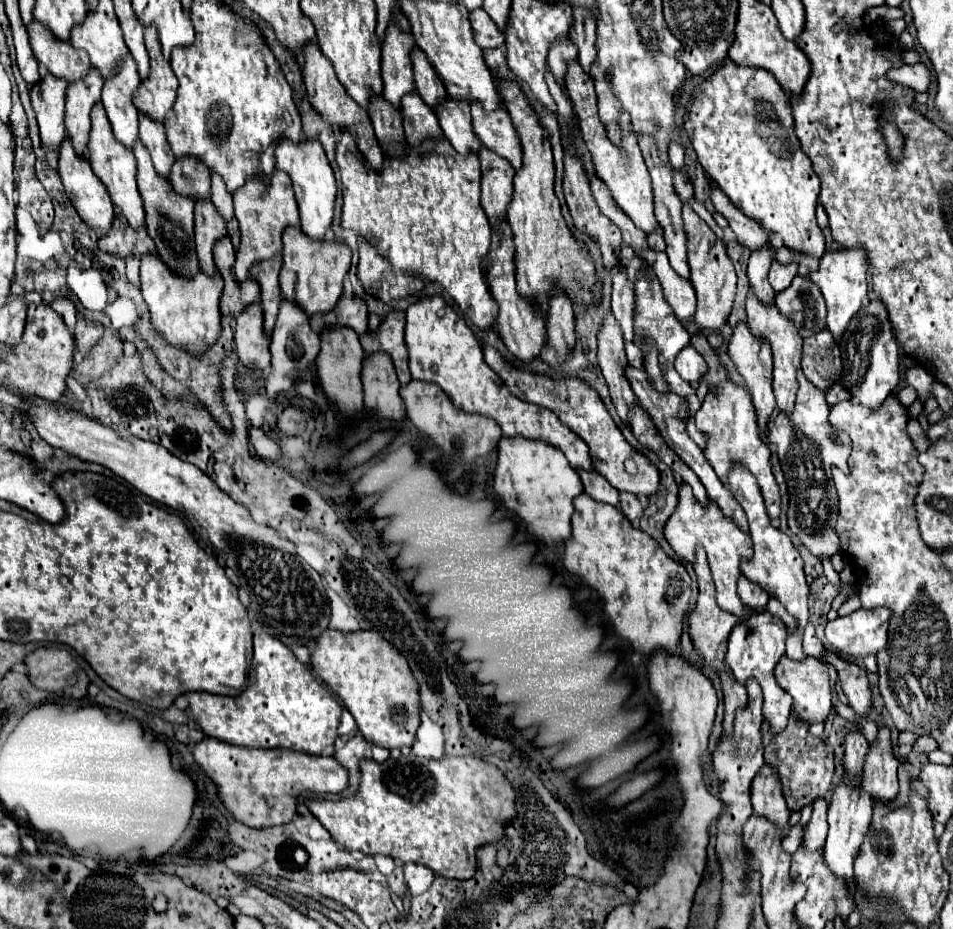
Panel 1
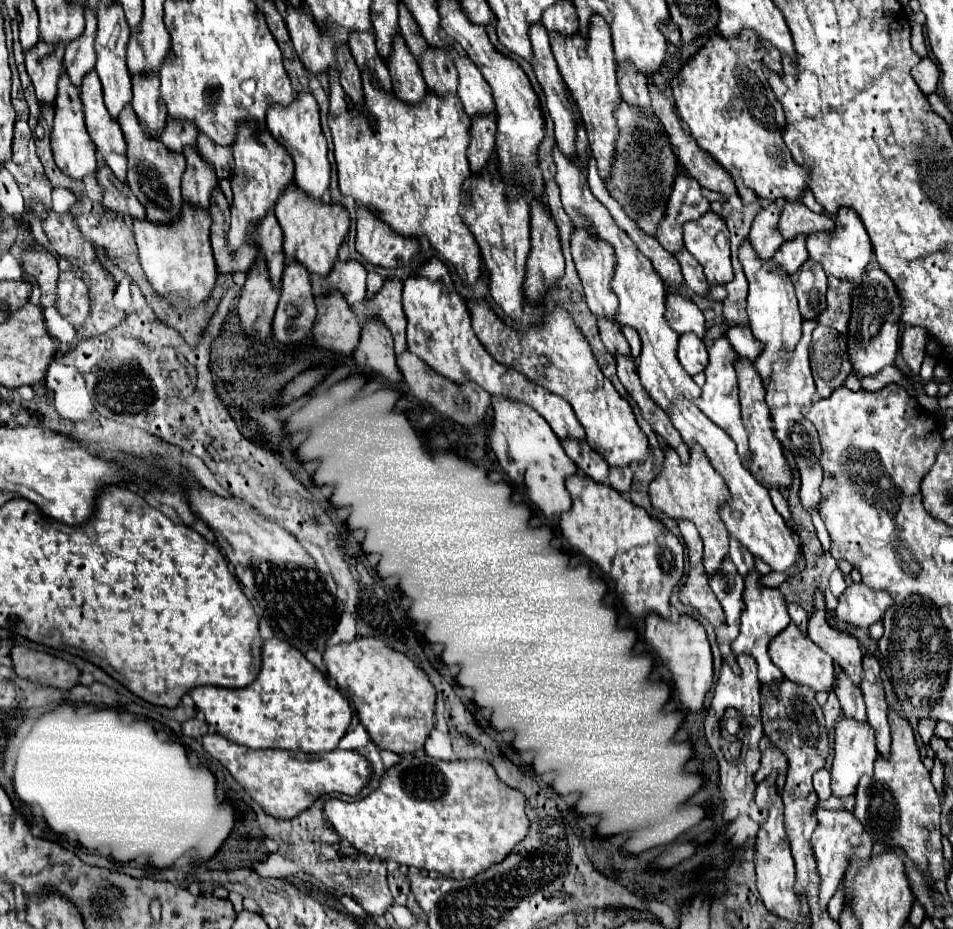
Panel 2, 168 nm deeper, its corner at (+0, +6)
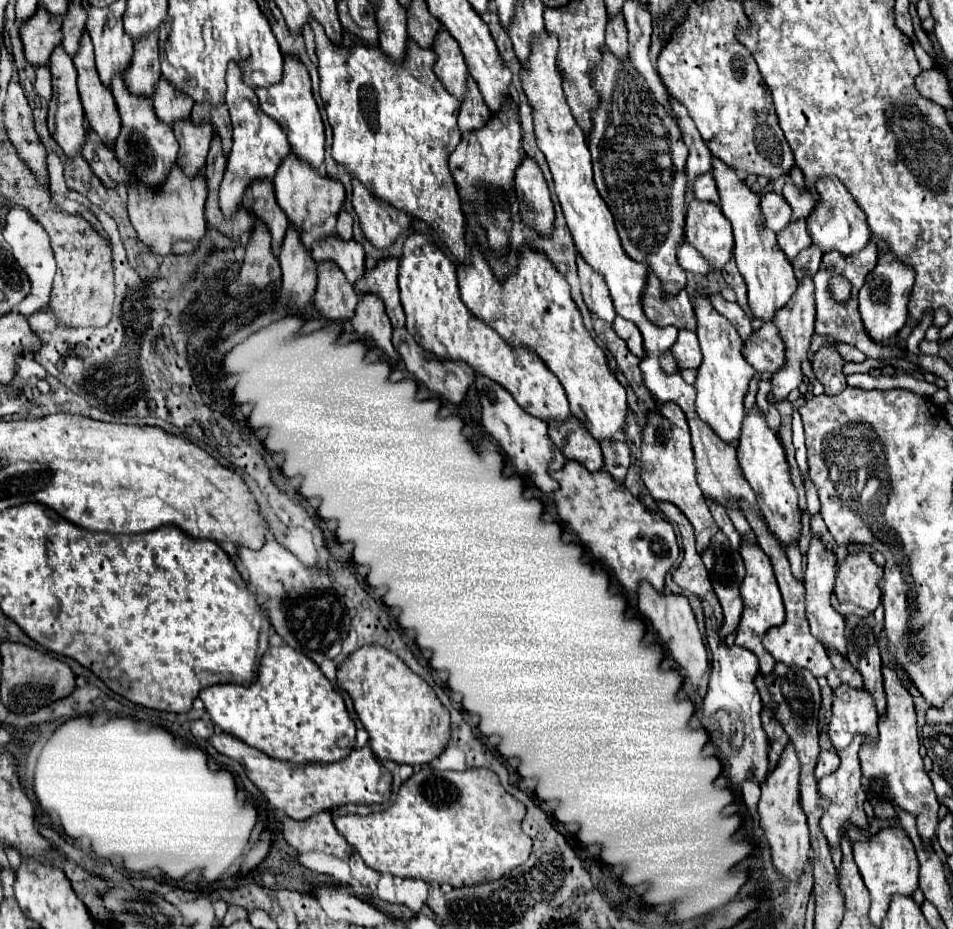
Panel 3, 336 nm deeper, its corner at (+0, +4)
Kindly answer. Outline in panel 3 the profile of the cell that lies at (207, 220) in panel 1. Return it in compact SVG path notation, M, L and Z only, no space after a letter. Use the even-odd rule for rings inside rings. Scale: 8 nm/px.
M189 120L177 122L173 126L173 132L175 132L175 138L181 146L179 158L177 158L179 168L189 178L203 174L207 154L209 154L209 146L211 146L211 140L213 140L213 130L209 128L209 124L193 126Z

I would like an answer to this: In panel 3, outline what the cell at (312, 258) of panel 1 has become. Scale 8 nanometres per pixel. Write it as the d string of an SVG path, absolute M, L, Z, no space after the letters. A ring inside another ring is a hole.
M293 152L281 162L275 180L275 196L277 196L277 204L281 206L281 210L287 214L289 222L297 228L303 246L311 252L311 246L317 240L329 238L335 234L335 224L337 224L337 216L345 204L345 190L341 182L335 182L331 178L321 176L319 172L315 172L313 168L309 168L305 162L297 160L293 156Z

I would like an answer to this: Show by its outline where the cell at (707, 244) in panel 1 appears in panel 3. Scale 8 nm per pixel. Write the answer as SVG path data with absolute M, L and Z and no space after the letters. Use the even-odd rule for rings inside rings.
M693 200L689 204L685 238L709 262L713 272L723 272L723 266L731 258L733 234L731 222L723 216L717 204L699 200Z

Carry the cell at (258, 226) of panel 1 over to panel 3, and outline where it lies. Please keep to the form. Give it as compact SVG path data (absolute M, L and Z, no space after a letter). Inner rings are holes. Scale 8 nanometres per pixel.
M231 64L227 70L227 96L225 98L227 98L227 108L229 108L231 122L233 122L233 148L231 148L229 162L225 168L225 178L221 182L219 198L221 198L223 214L231 218L237 212L237 208L241 206L249 184L253 184L255 180L275 178L277 168L289 156L291 146L289 146L283 130L279 128L279 124L273 122L273 118L267 118L259 110L255 90L243 84L241 70L235 64Z

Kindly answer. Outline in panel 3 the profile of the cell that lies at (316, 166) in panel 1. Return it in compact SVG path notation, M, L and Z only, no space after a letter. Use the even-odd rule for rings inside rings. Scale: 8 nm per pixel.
M285 58L285 72L283 72L281 84L275 84L269 88L257 88L255 92L259 96L261 110L273 120L281 122L293 154L319 172L325 156L325 126L311 92L311 80L309 80L307 68L297 58Z

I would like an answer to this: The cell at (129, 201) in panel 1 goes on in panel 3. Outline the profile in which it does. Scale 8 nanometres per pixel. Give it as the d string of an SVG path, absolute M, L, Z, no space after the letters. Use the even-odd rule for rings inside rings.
M87 32L83 34L79 52L73 58L77 74L79 74L79 96L85 110L85 120L93 132L105 142L105 146L115 146L117 134L121 130L117 106L109 88L105 88L99 80L93 56L93 44Z

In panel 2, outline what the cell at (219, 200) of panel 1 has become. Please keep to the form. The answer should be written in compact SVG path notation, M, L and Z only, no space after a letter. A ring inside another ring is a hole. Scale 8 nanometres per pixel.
M199 132L197 150L201 152L201 156L205 160L209 160L215 166L217 176L229 176L231 174L231 168L233 168L233 152L231 152L231 146L213 144L209 136L205 136L205 134Z

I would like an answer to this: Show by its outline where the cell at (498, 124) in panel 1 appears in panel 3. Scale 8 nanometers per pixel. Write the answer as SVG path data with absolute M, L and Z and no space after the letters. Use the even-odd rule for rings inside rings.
M441 28L433 50L437 54L435 74L439 76L439 80L455 98L459 100L465 98L465 86L467 86L469 72L467 72L467 64L459 50L457 40L451 38L451 34L445 28Z

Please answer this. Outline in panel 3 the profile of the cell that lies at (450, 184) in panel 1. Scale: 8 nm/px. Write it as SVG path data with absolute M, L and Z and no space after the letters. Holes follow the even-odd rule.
M311 20L315 32L317 58L319 58L319 78L321 78L321 98L325 102L325 112L333 128L333 158L347 174L355 176L375 198L391 204L393 208L407 212L425 224L429 224L451 250L451 254L465 262L467 244L465 244L465 216L461 210L461 200L455 188L455 180L449 172L449 156L461 140L457 128L457 114L461 102L453 98L437 74L433 74L435 52L423 50L415 42L407 44L407 60L403 64L391 64L379 48L365 44L359 38L343 34L343 46L337 48L325 36L325 30L319 22Z

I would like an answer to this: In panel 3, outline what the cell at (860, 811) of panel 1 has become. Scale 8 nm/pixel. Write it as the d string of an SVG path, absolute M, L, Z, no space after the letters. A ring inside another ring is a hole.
M839 686L833 698L833 714L829 722L829 736L833 748L845 750L849 742L857 736L869 736L877 742L877 710L873 698L867 690L853 690L849 686Z

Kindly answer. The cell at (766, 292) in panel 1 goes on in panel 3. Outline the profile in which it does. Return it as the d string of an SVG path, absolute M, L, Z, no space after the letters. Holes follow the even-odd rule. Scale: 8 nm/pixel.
M769 192L761 196L761 212L763 212L763 228L773 230L779 234L789 222L791 222L791 208L785 202L783 196L777 196L775 192Z

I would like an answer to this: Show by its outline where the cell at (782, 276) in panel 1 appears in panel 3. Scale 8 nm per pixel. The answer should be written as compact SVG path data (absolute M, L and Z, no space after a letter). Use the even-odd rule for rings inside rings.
M805 220L791 222L785 230L781 230L781 234L777 234L777 242L779 242L781 250L785 252L785 256L789 260L793 260L801 250L809 248L811 246L811 238L807 234Z

